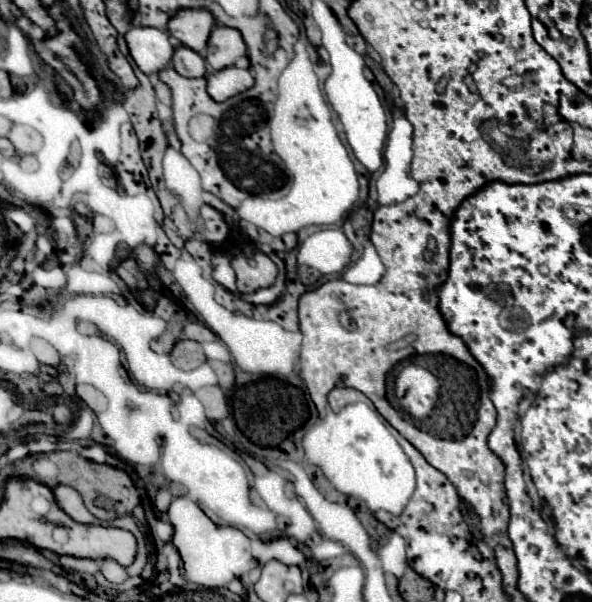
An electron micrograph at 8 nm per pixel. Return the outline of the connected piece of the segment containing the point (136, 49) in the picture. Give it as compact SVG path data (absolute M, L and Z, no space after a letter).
M131 27L125 33L125 39L135 63L143 73L151 75L171 63L173 45L169 43L167 31L155 27Z

